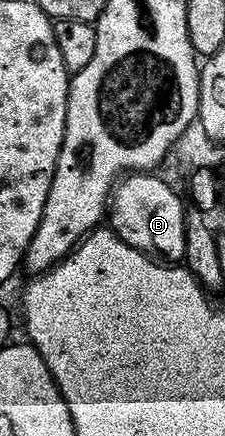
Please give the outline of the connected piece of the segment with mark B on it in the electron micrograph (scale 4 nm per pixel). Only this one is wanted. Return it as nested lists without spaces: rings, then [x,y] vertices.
[[[133,172],[116,183],[107,210],[107,222],[117,237],[131,248],[156,256],[169,264],[177,264],[185,256],[186,203],[153,172]]]

